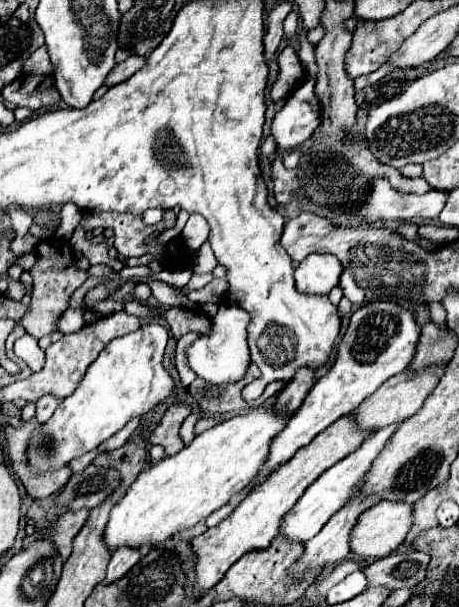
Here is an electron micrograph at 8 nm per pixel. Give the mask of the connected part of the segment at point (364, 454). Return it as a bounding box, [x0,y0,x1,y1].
[280,423,398,543]

